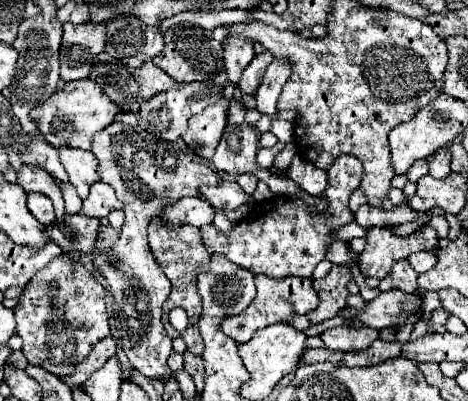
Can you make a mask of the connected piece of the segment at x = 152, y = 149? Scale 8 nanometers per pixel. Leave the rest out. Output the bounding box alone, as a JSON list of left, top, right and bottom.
[91,122,221,382]

